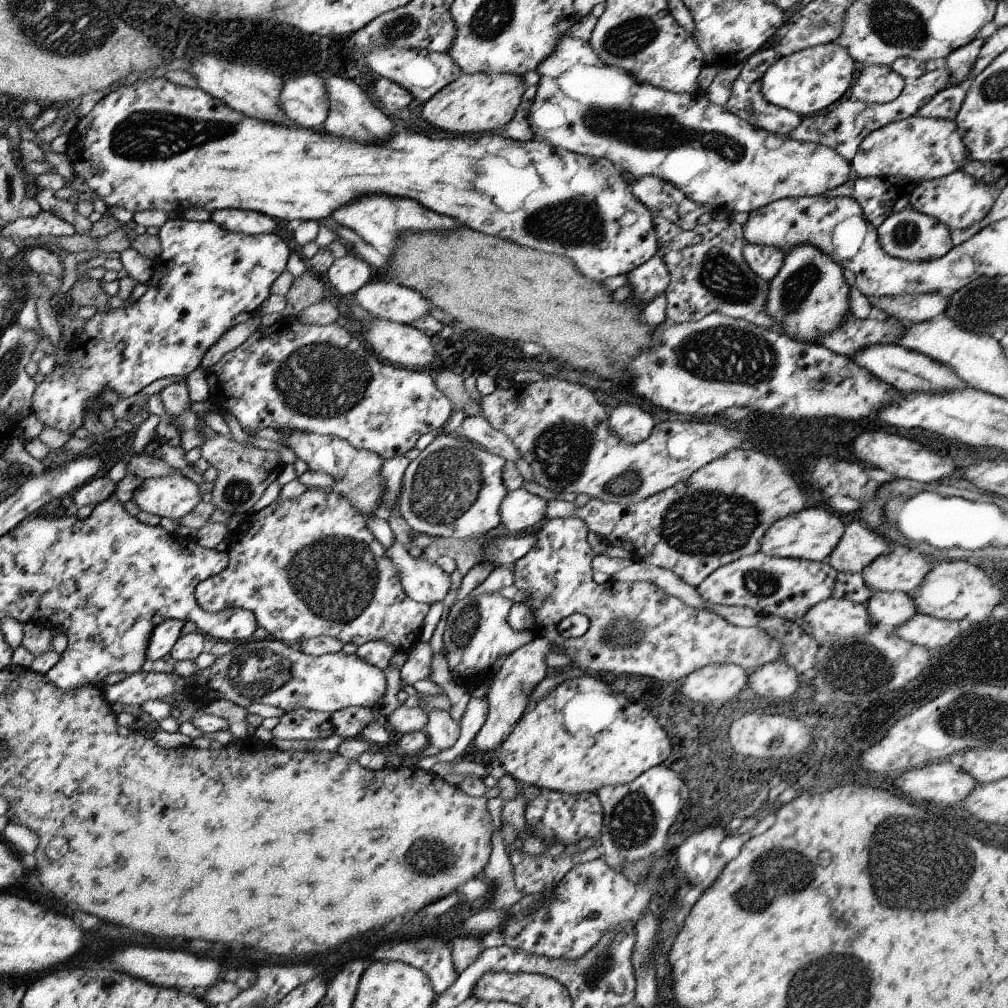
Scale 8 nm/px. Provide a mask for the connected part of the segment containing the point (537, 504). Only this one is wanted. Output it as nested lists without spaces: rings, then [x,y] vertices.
[[[523,488],[507,492],[507,496],[499,506],[501,526],[505,532],[509,532],[509,536],[515,536],[531,526],[537,526],[537,522],[547,516],[545,508],[547,498],[533,496]]]

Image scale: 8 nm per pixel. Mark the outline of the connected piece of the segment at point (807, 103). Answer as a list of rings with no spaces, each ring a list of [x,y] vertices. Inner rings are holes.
[[[835,42],[813,46],[791,56],[777,58],[761,80],[761,94],[769,104],[791,110],[801,118],[807,118],[809,114],[815,114],[825,106],[839,102],[841,98],[847,98],[847,90],[855,80],[857,68],[859,66],[849,56],[845,46]]]

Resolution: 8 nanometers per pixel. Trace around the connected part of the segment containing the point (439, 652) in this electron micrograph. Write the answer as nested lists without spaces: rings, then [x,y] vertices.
[[[457,568],[451,572],[449,582],[451,582],[451,586],[449,586],[447,594],[445,594],[443,600],[441,600],[441,602],[443,602],[441,620],[437,622],[435,632],[433,632],[431,640],[429,640],[429,646],[431,646],[431,652],[433,652],[433,654],[431,654],[431,664],[429,664],[429,680],[431,680],[433,684],[437,684],[437,686],[443,690],[443,694],[447,694],[449,704],[451,704],[447,712],[449,712],[451,720],[459,722],[461,716],[463,716],[463,712],[465,712],[465,704],[469,702],[471,696],[469,696],[469,692],[467,692],[463,686],[459,686],[459,684],[453,682],[451,672],[449,672],[449,666],[447,666],[447,658],[445,658],[445,652],[443,652],[443,632],[445,632],[445,622],[447,622],[449,610],[451,610],[451,606],[453,606],[453,602],[455,602],[459,584],[461,584],[459,570],[457,570]]]

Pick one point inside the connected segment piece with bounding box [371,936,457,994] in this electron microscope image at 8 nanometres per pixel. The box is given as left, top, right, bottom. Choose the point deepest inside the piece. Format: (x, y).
(430, 955)

